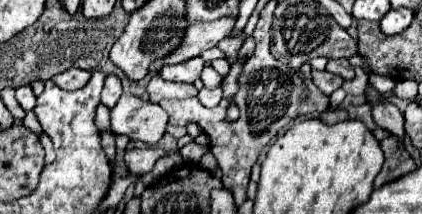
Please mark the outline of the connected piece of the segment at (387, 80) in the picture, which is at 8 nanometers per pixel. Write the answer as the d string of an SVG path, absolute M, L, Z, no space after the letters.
M373 73L369 76L369 82L380 94L392 91L396 85L396 82L392 78Z

